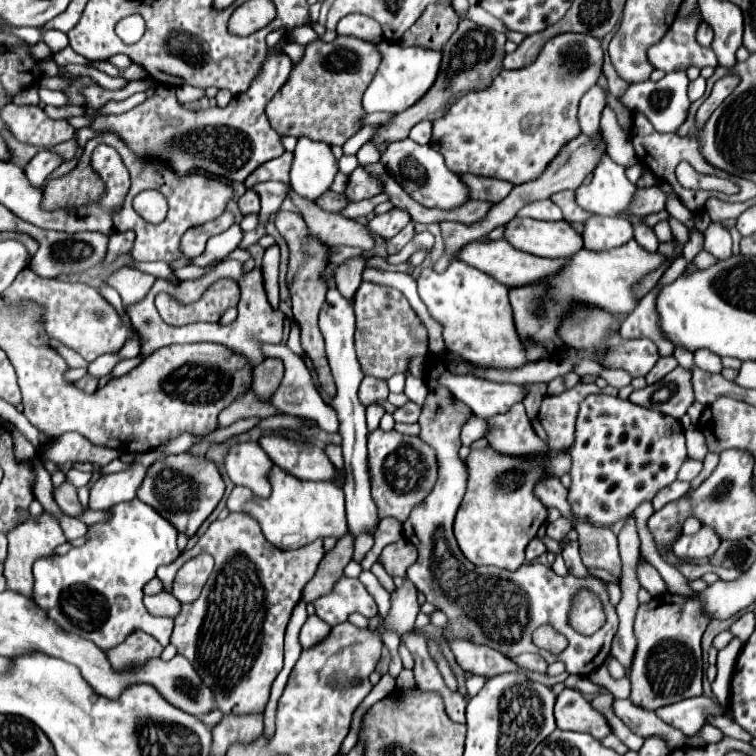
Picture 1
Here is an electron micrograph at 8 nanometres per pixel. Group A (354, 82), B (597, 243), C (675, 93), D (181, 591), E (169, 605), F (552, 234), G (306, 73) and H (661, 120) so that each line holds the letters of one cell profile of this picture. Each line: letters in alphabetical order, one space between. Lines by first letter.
A G
B
C H
D
E
F

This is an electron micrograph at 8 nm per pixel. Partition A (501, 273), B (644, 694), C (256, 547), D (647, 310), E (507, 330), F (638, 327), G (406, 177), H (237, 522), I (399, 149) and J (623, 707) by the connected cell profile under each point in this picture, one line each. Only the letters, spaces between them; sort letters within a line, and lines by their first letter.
A
B
C H
D F
E
G I
J

